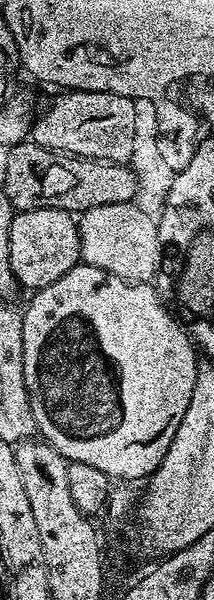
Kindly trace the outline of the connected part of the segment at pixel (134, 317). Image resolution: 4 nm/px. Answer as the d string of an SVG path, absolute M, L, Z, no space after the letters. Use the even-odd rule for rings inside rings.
M82 262L76 264L73 270L69 270L69 274L65 274L61 278L57 278L57 282L53 282L49 286L38 289L34 293L35 296L27 304L27 309L22 309L23 318L23 361L25 362L25 390L29 394L29 402L33 406L33 418L38 435L65 457L69 462L85 462L85 466L93 466L97 470L101 470L101 474L114 478L119 482L127 482L123 480L139 480L150 477L151 473L157 470L157 466L161 462L161 458L165 458L165 450L169 450L169 442L173 442L173 434L177 434L177 426L181 426L181 417L185 414L185 409L189 407L189 397L193 394L193 382L197 374L197 349L190 336L187 335L182 324L175 319L174 315L169 311L166 304L159 299L155 293L154 287L147 282L132 282L130 280L122 280L113 274L109 274L105 270L101 270L97 266L89 266Z

